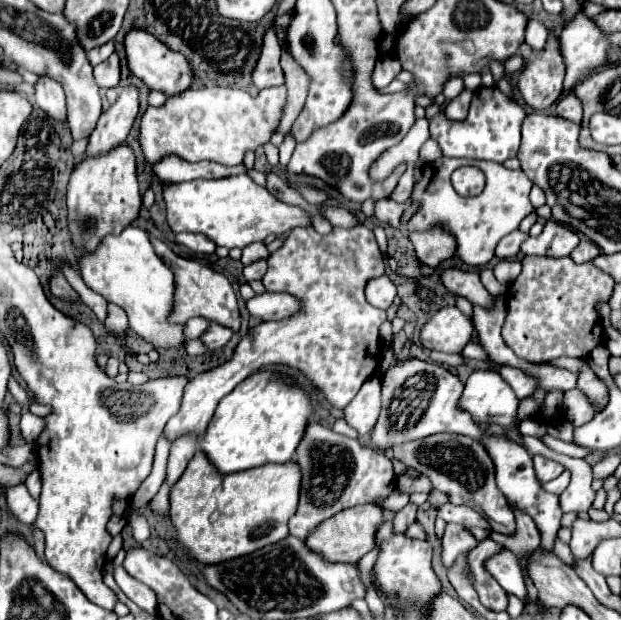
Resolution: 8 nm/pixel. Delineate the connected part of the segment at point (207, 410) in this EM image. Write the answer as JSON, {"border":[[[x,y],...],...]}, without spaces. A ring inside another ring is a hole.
{"border":[[[311,226],[293,228],[285,244],[269,256],[269,268],[261,282],[267,292],[287,292],[299,298],[299,312],[285,320],[257,324],[239,342],[235,356],[227,364],[189,380],[179,412],[165,426],[167,438],[173,442],[187,432],[203,436],[219,400],[235,390],[249,374],[267,364],[287,364],[301,370],[333,406],[345,408],[363,382],[377,370],[377,362],[369,354],[369,344],[377,344],[379,348],[379,328],[387,320],[387,312],[365,300],[365,286],[371,278],[381,274],[381,250],[373,230],[367,226],[335,226],[327,236],[317,234]]]}

